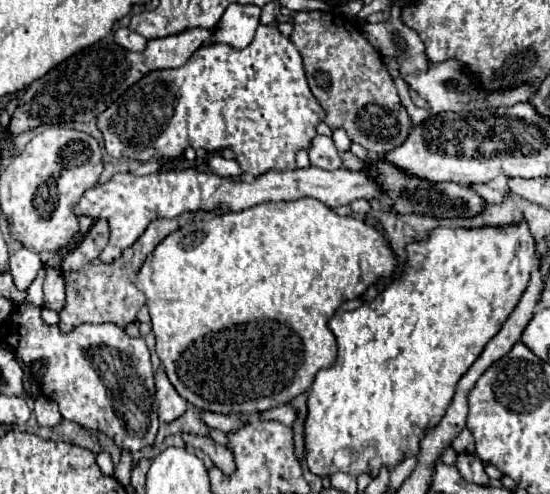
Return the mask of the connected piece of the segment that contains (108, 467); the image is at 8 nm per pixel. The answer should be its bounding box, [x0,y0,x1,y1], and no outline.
[96,452,115,476]

